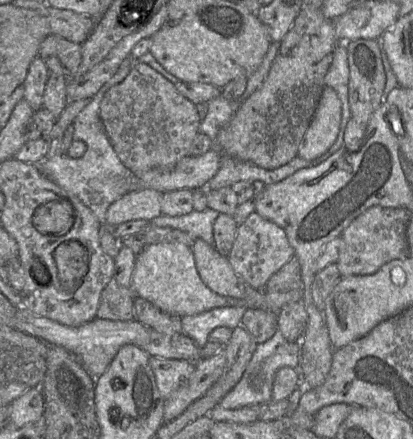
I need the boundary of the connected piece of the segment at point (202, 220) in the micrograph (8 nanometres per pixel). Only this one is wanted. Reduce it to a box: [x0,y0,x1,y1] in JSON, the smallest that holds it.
[149,208,219,246]

